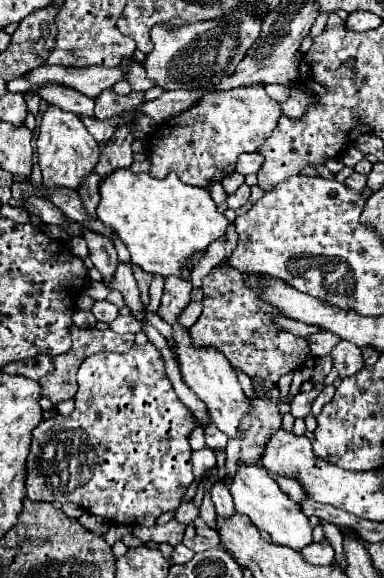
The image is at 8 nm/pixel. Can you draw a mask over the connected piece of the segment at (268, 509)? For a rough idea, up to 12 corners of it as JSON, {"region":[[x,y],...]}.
{"region":[[238,462],[236,512],[300,550],[312,528],[264,466]]}

